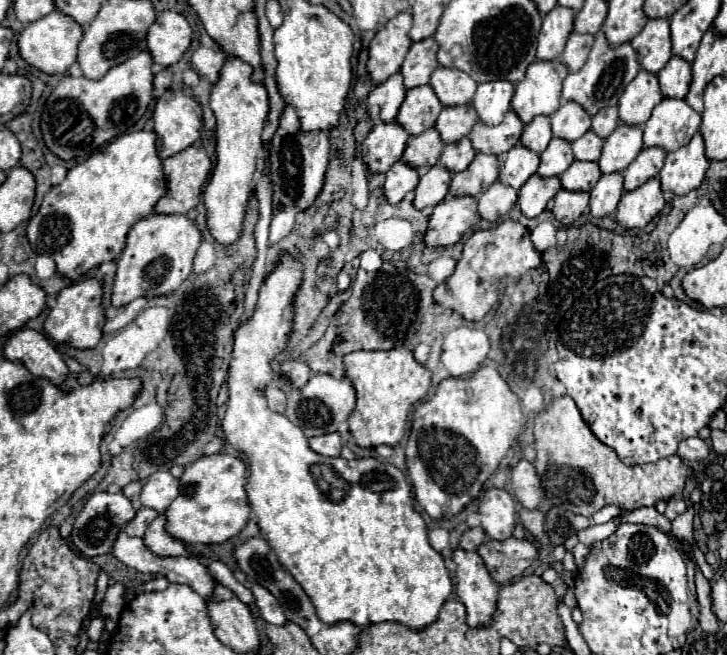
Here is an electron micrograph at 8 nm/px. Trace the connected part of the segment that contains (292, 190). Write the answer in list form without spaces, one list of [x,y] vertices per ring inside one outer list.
[[[291,105],[285,107],[279,127],[271,141],[271,181],[273,181],[273,203],[281,207],[293,207],[307,211],[325,185],[325,171],[329,165],[329,137],[321,131],[303,133],[299,119]]]

